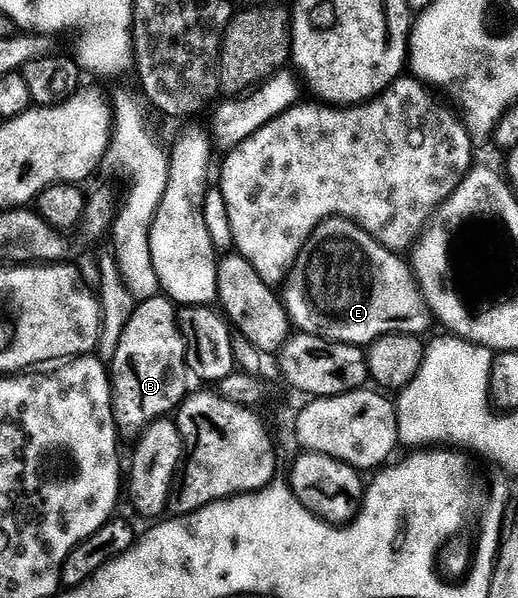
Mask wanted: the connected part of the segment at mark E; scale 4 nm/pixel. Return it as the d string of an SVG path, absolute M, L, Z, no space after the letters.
M327 217L312 236L307 237L296 255L296 262L286 274L283 282L282 302L288 313L288 320L301 333L309 333L338 344L367 347L387 333L411 333L424 335L433 317L425 305L417 288L416 279L403 256L387 249L356 224L345 221L343 217Z

